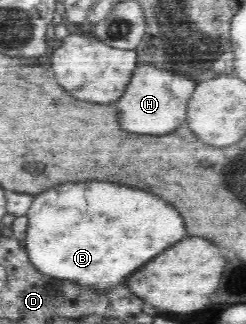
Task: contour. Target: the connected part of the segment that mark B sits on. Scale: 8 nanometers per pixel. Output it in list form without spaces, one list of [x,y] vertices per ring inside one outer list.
[[[105,181],[65,183],[47,189],[35,197],[26,216],[28,227],[25,233],[25,249],[31,264],[47,276],[69,280],[89,290],[121,286],[133,271],[137,271],[155,255],[169,249],[187,235],[181,215],[163,199],[141,189],[113,185]]]

